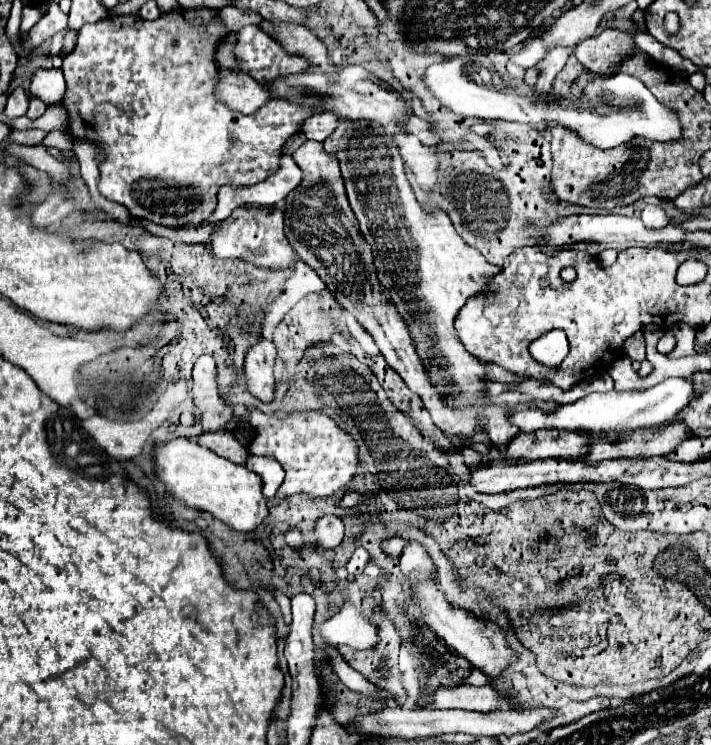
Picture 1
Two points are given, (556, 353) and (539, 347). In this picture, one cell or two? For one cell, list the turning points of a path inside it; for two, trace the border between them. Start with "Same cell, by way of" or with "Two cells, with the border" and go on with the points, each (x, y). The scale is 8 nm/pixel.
Same cell, by way of (548, 352)

